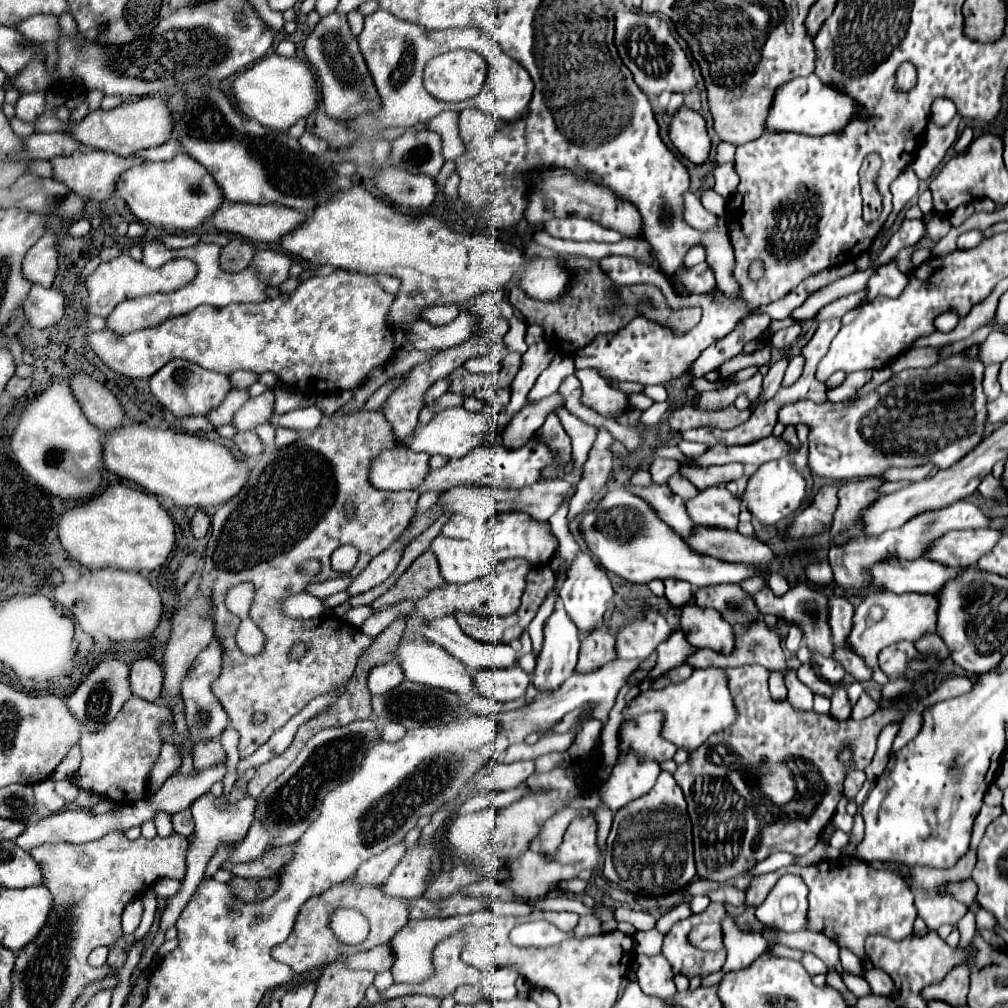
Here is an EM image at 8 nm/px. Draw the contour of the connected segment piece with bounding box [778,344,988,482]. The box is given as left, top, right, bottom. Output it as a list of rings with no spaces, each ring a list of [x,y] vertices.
[[[968,346],[956,354],[952,354],[946,360],[940,360],[928,370],[916,368],[916,372],[902,372],[896,374],[892,380],[876,386],[870,394],[864,396],[852,396],[846,402],[822,402],[816,404],[812,400],[798,400],[784,404],[778,410],[778,422],[782,424],[806,424],[810,428],[808,432],[808,466],[812,474],[830,478],[830,480],[858,480],[858,478],[872,478],[880,476],[882,470],[896,466],[896,468],[908,468],[908,466],[922,466],[922,464],[934,464],[936,468],[944,470],[954,466],[958,460],[962,460],[972,448],[976,448],[986,430],[986,394],[982,390],[982,374],[984,364],[978,358],[980,346]]]

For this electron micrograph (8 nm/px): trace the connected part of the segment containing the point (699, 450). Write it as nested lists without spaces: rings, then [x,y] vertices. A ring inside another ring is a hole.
[[[682,441],[678,445],[679,449],[688,456],[699,456],[706,452],[708,445],[696,442]]]

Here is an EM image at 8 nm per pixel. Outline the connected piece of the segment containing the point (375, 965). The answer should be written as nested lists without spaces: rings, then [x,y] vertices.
[[[380,945],[367,952],[354,952],[354,954],[340,956],[340,958],[336,958],[336,962],[344,962],[346,966],[356,968],[356,970],[383,972],[391,969],[394,956],[388,945]]]

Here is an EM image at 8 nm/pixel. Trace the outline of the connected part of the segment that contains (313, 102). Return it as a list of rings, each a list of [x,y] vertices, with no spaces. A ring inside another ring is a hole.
[[[280,54],[266,56],[244,74],[240,74],[234,80],[234,96],[242,114],[278,132],[286,132],[300,118],[308,118],[320,106],[318,80],[312,68],[304,60],[286,58]]]

